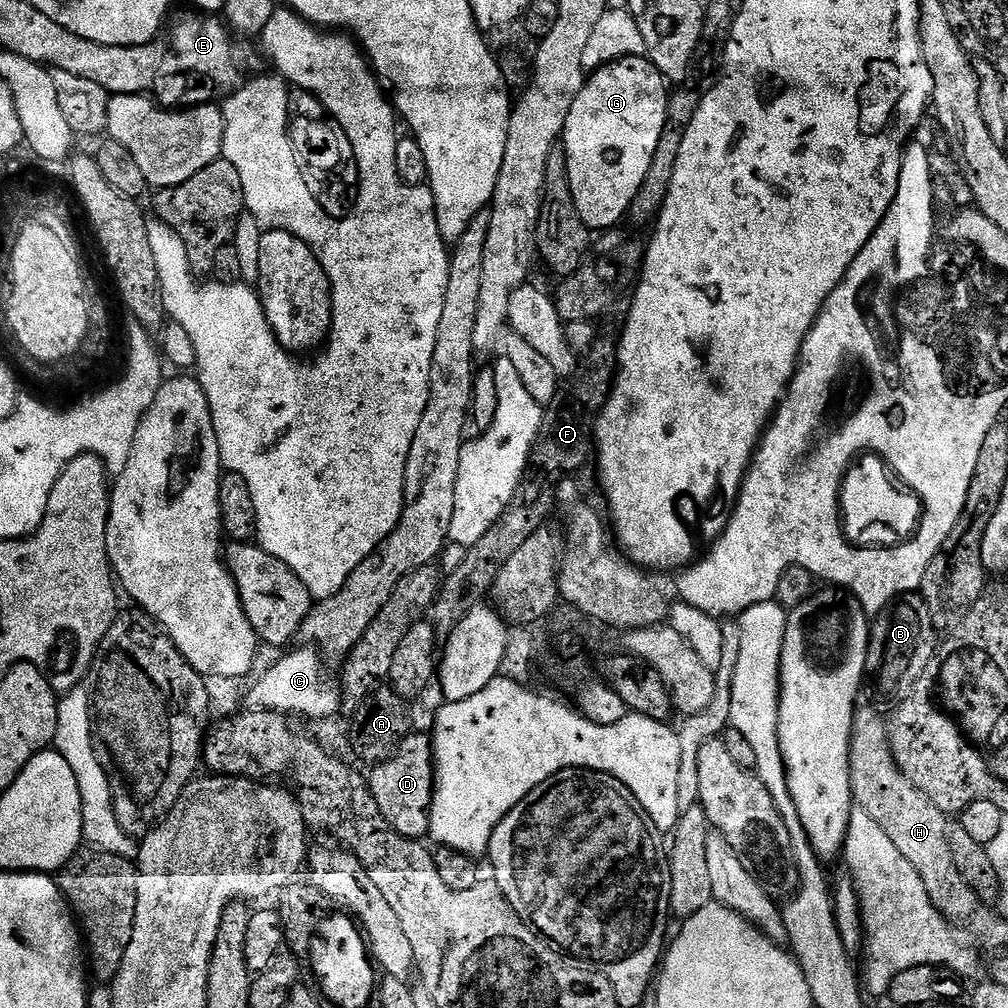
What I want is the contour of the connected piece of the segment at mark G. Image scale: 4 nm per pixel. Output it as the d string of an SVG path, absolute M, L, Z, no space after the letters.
M647 55L627 56L597 68L585 79L584 89L574 98L570 114L566 118L562 151L568 160L568 181L574 194L574 206L589 230L612 228L627 217L630 202L638 194L638 186L646 182L646 170L658 150L658 138L662 138L662 126L666 126L669 85L664 75L653 66Z

